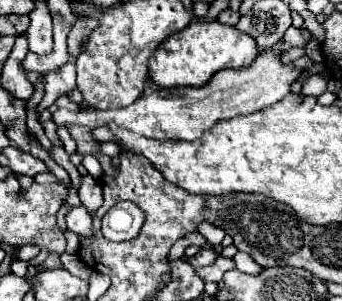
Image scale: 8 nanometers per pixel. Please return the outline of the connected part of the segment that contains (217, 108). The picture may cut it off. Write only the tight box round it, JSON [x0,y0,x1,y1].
[54,44,302,140]

